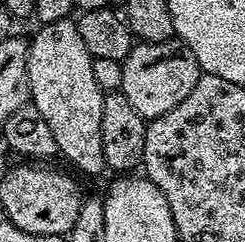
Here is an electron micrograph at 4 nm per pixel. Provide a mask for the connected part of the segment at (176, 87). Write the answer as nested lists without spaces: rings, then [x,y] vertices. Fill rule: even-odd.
[[[173,39],[162,43],[142,41],[133,44],[129,54],[122,62],[122,87],[120,92],[130,99],[134,111],[145,119],[161,117],[166,111],[174,111],[186,95],[190,95],[194,83],[198,83],[201,75],[200,65],[183,41]]]

